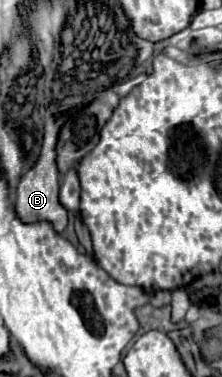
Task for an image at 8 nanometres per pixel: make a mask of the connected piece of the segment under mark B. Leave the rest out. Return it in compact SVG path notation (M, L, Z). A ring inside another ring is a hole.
M60 125L44 129L44 143L42 143L42 153L36 161L36 165L26 171L20 179L20 185L16 189L16 211L18 217L26 223L34 221L50 221L58 233L62 233L68 225L68 211L60 207L60 171L56 167L56 139L60 133Z

